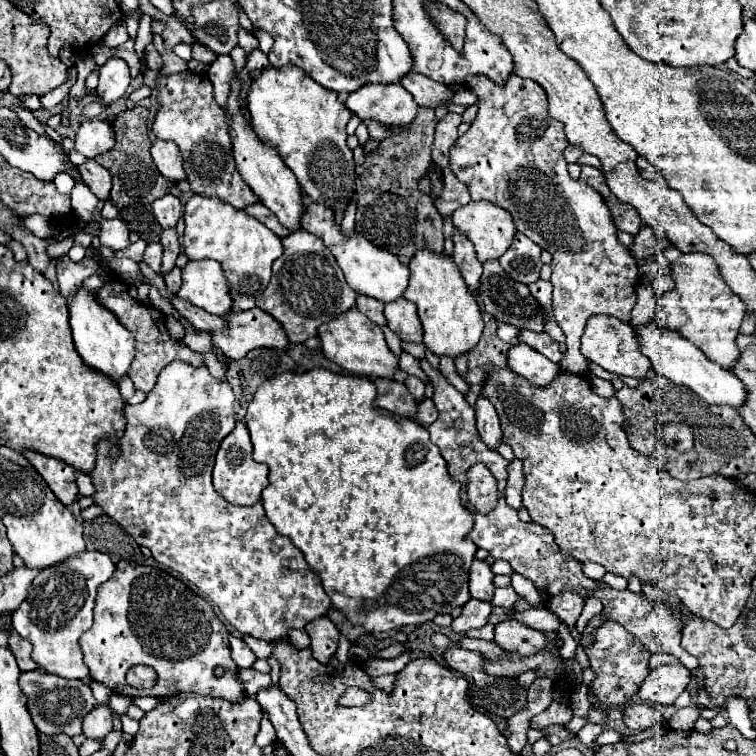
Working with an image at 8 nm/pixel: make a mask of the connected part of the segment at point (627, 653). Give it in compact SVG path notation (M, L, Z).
M608 620L596 630L596 642L586 650L590 658L590 668L596 674L596 680L592 682L592 688L602 702L600 708L612 708L612 706L624 706L632 694L638 692L642 680L646 678L650 652L642 648L642 644L626 632L620 624Z

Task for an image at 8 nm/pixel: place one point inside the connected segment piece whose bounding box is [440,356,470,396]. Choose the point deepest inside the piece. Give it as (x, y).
(447, 367)

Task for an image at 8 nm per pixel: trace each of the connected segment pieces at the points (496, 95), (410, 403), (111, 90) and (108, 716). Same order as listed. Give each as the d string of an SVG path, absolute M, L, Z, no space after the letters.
M512 74L504 86L498 86L484 76L470 76L468 88L480 98L478 114L468 132L462 134L452 146L450 170L468 188L472 200L488 200L508 210L516 230L552 254L552 310L556 324L566 334L566 352L560 360L560 368L572 374L584 374L588 370L588 360L580 354L584 322L596 314L614 316L622 322L630 320L630 312L636 304L634 286L638 282L638 262L632 260L628 248L618 242L616 226L604 198L582 180L570 178L564 160L568 140L562 122L550 118L546 112L546 92L534 80L524 80L516 74Z
M378 378L374 384L376 384L376 388L378 388L376 404L378 404L382 410L388 410L388 412L392 412L392 414L398 414L398 416L410 418L410 420L416 418L418 404L416 404L414 396L406 390L406 386L404 386L402 382Z
M110 58L104 66L98 68L98 88L96 94L104 104L112 104L126 94L130 84L130 72L124 60Z
M96 706L82 722L86 738L104 738L112 730L112 712L106 706Z

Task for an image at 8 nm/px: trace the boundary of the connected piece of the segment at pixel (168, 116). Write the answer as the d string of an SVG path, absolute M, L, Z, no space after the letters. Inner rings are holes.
M190 70L170 76L158 74L156 90L156 106L160 106L160 110L156 112L152 132L156 138L174 140L178 144L178 150L184 158L186 182L190 184L192 192L202 196L218 196L236 210L244 210L248 204L260 202L236 170L232 142L226 132L226 116L222 116L222 108L212 96L212 84L208 76L194 74Z

